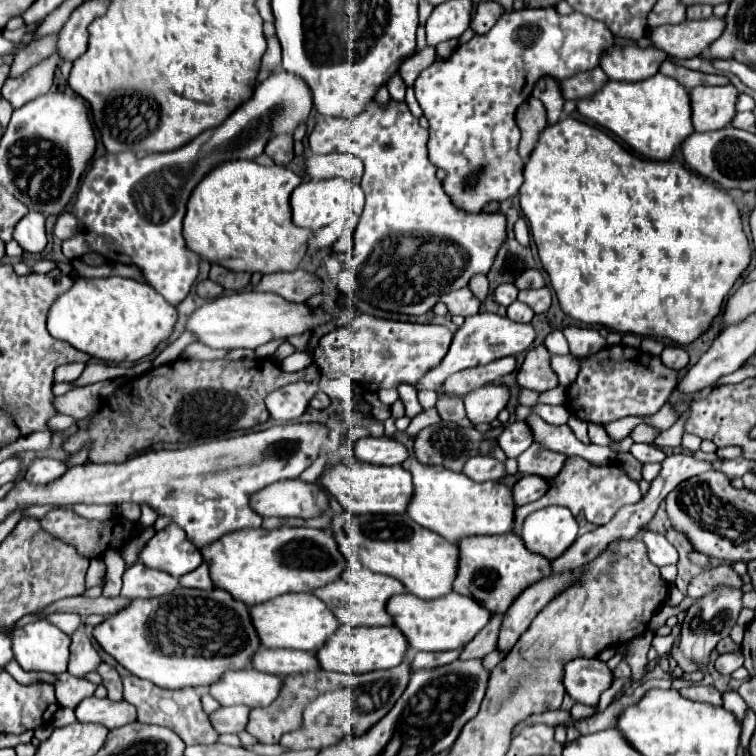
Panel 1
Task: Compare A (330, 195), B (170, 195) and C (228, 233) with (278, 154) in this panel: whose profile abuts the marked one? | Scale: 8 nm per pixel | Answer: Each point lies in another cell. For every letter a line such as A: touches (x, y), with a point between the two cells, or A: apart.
A: apart
B: touches (275, 136)
C: touches (280, 165)

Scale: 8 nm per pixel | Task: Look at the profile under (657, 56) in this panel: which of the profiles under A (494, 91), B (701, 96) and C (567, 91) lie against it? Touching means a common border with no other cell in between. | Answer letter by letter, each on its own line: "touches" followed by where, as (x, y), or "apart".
A: touches (602, 54)
B: apart
C: touches (603, 72)

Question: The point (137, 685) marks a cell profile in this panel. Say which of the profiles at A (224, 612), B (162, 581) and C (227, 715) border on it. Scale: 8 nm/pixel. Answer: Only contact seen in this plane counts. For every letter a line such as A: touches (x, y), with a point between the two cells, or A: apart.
A: touches (147, 680)
B: apart
C: touches (213, 726)

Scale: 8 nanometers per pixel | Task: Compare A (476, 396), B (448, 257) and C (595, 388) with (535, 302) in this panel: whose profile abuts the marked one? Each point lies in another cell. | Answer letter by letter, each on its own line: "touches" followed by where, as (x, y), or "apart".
A: apart
B: apart
C: apart

